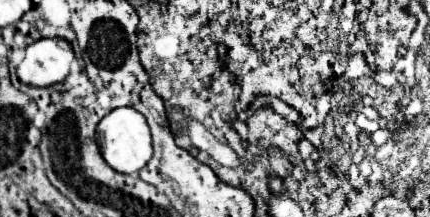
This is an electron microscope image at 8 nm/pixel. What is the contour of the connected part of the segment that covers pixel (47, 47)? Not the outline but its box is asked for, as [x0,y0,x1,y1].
[17,37,75,87]

